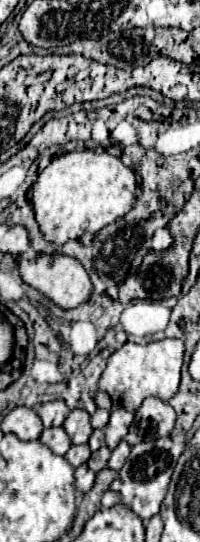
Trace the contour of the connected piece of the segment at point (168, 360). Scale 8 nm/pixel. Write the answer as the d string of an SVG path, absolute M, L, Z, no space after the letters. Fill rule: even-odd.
M164 338L160 342L150 344L134 344L126 342L118 350L114 350L108 358L108 366L100 376L98 388L108 392L114 406L124 406L126 410L136 412L144 398L156 396L164 402L176 394L180 384L180 368L184 356L184 342L180 338Z

